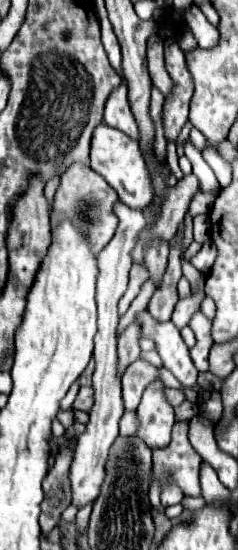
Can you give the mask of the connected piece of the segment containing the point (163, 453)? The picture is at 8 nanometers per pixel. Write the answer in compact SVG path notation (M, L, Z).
M176 422L172 428L172 442L164 446L164 450L152 450L152 470L156 474L164 474L168 470L172 474L172 482L184 490L184 494L200 496L200 454L192 448L188 440L188 422Z

